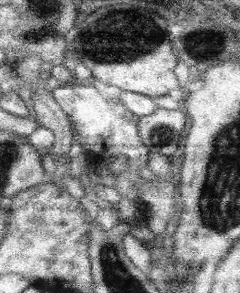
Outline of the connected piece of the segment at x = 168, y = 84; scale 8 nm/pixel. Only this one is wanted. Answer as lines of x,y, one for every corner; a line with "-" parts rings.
160,42
150,52
142,54
134,60
128,60
128,62
112,62
112,64
108,62
106,64
106,62
94,62
94,60
82,56
82,63
98,82
104,82
108,86
116,86
116,88
126,90
126,92
138,92
141,96
148,96
153,100
156,97
169,94
168,90
175,90
179,86
176,84
177,78
174,76
176,62
168,42

